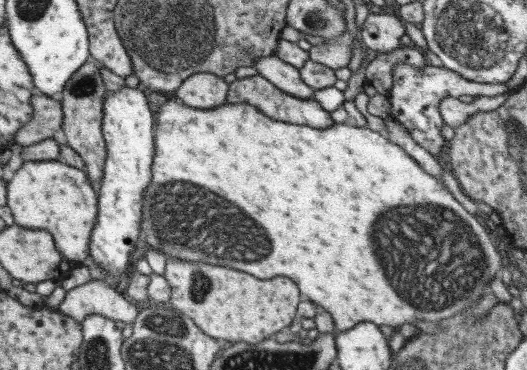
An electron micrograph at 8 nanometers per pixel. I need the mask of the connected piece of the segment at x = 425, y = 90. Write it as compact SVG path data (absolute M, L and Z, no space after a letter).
M397 61L394 68L391 69L391 78L393 78L393 83L387 93L387 99L390 101L390 116L401 123L409 132L411 139L440 161L443 167L446 167L443 153L446 141L440 134L444 122L438 113L439 101L444 97L457 98L459 95L470 95L471 97L475 95L494 96L508 90L506 84L503 83L482 84L463 79L457 73L451 72L450 69L443 66L426 65L426 67L415 71L413 67L403 61Z

